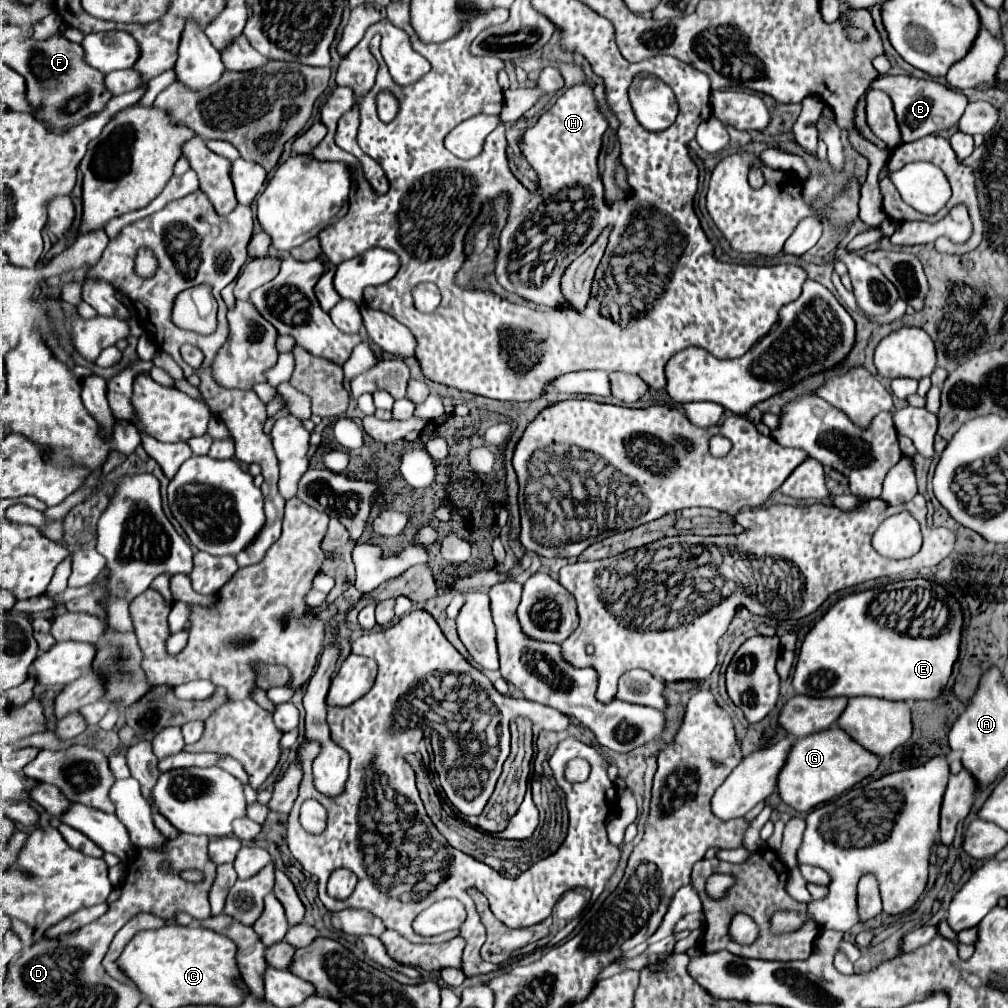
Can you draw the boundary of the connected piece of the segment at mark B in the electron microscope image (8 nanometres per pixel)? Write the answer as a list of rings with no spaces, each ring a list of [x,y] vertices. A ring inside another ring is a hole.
[[[908,75],[876,77],[870,83],[870,89],[880,89],[880,91],[888,93],[888,97],[892,99],[896,121],[898,121],[904,143],[910,143],[910,141],[930,135],[930,133],[938,133],[948,127],[954,127],[968,105],[968,99],[962,93],[956,93],[954,89],[948,89],[946,85],[940,85],[932,79],[916,79],[916,77],[908,77]]]

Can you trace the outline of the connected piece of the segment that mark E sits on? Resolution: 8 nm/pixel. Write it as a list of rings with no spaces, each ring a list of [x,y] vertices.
[[[866,590],[842,597],[804,637],[798,653],[798,661],[792,675],[792,687],[798,695],[808,697],[858,697],[870,695],[890,701],[916,701],[916,699],[936,699],[948,683],[954,661],[958,659],[960,631],[962,631],[962,609],[956,599],[946,597],[948,605],[948,625],[938,637],[908,637],[900,635],[890,627],[878,625],[872,617],[866,615],[866,607],[874,599],[874,591]]]

